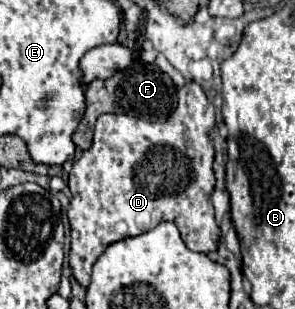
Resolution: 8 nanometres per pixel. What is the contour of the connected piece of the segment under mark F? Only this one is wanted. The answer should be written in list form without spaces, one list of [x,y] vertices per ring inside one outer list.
[[[133,62],[129,68],[119,70],[105,82],[103,80],[91,82],[85,90],[87,108],[73,134],[73,144],[79,146],[81,150],[87,150],[91,146],[93,124],[99,114],[115,112],[115,114],[131,114],[131,116],[151,120],[151,122],[165,122],[169,118],[169,114],[173,112],[173,108],[177,106],[175,92],[177,92],[177,88],[171,84],[167,74],[163,74],[155,64],[141,64],[141,62]]]

